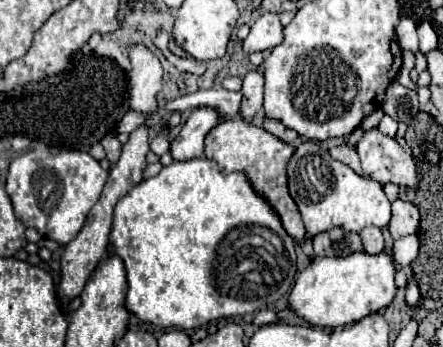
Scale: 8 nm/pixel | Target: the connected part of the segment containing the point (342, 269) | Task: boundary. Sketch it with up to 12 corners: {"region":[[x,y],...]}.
{"region":[[391,256],[315,258],[289,310],[337,328],[387,308]]}

